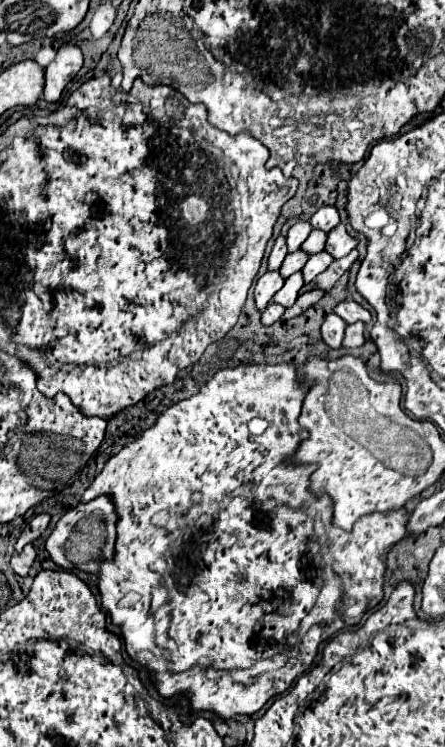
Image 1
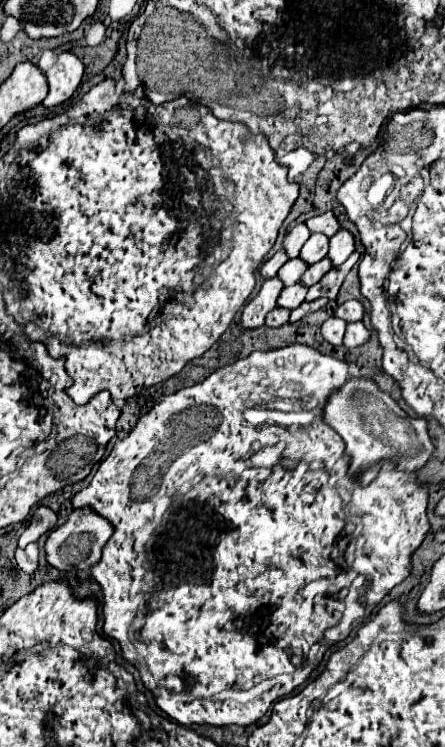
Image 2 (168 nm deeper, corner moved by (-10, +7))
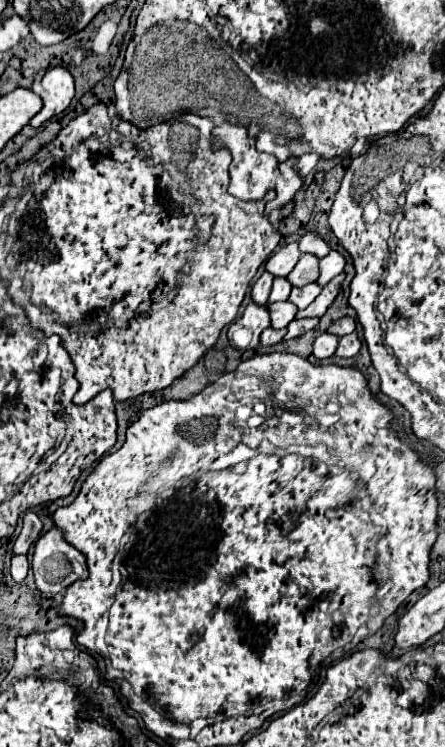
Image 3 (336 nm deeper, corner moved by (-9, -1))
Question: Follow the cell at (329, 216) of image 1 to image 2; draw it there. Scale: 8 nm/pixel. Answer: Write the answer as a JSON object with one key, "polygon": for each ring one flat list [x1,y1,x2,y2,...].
{"polygon":[[324,212,320,216,308,218,306,226,308,226,310,232,318,232,318,234,324,234,328,238,332,238,340,230,340,224,338,224,338,220,336,220,336,216,332,212]]}

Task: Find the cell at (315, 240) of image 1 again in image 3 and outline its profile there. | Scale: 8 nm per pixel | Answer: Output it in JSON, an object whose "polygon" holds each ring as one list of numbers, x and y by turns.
{"polygon":[[303,254,297,266,289,272,287,280,293,286,305,286,309,282,315,282,319,278,319,258,315,254]]}

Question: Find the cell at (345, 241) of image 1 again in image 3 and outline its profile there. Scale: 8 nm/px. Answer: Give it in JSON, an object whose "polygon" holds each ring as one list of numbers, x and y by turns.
{"polygon":[[331,250,325,258,321,258,321,276,317,278,317,282,321,286,325,286,331,278,335,278,337,274,343,272,345,264,347,264,345,256,341,252,337,252,337,250]]}

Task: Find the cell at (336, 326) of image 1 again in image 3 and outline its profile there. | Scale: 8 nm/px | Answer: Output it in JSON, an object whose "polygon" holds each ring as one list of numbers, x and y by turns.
{"polygon":[[323,332,315,338,315,344,313,344,313,356,317,360,323,360,323,358,329,358,335,354,337,350,337,344,339,344,339,338,337,336,331,336,329,332]]}

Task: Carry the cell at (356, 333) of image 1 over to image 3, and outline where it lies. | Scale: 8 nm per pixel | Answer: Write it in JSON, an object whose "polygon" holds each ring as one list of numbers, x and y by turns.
{"polygon":[[351,332,351,334,347,334,347,336,343,336,343,338,339,340,339,348,337,348,335,356,351,358,351,356,355,356,359,350,361,350,361,340,359,340,357,332]]}

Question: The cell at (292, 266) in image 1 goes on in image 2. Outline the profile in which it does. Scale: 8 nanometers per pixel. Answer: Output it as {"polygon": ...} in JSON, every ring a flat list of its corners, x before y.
{"polygon":[[300,258,296,260,288,260,280,270,278,270,278,278,284,282,284,286,292,286,300,280,300,276,306,272,306,262,302,262]]}

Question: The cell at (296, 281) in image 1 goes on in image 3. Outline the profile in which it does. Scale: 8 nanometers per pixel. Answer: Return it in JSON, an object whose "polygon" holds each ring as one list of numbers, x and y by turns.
{"polygon":[[285,300,285,302,273,302,269,304,269,314,271,314,271,326,273,328,285,328,297,314,297,308]]}

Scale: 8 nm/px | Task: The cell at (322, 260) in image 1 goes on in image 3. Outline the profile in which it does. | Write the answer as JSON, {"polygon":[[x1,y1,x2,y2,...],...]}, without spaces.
{"polygon":[[311,282,311,284,301,286,301,288,293,288,289,302,293,302,297,308,307,308,321,294,321,290,323,290,323,286,317,282]]}

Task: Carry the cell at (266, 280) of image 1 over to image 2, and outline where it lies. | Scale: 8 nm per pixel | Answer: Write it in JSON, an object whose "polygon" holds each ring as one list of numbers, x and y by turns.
{"polygon":[[270,278,262,284,262,288,258,290,258,294,244,306,242,314,240,314,240,324,246,330,252,328,260,328,264,326,264,318,270,310,276,308,276,300,278,294,282,292,284,284,280,284,280,278]]}

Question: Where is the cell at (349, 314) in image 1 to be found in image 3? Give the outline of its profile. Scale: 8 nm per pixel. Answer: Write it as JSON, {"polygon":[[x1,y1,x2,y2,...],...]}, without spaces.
{"polygon":[[343,316,343,318,339,318,337,322,333,322,333,324,327,328,327,332,337,334,337,336,351,334,351,332,355,332,355,320,353,320,351,316]]}

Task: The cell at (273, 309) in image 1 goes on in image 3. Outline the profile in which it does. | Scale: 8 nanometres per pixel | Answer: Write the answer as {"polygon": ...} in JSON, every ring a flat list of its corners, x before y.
{"polygon":[[269,326,269,328,265,328,265,330,261,332,261,346,273,346,273,344,281,342,283,336,285,336,285,328,275,330,275,328]]}

